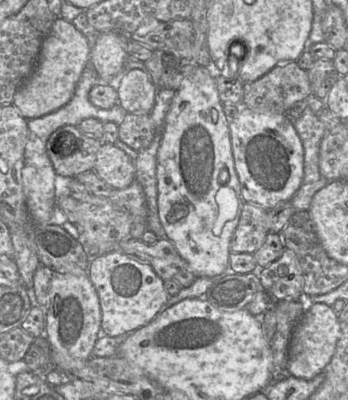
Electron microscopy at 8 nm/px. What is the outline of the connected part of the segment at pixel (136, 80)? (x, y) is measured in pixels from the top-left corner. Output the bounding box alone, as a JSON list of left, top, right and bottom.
[114,69,157,114]

